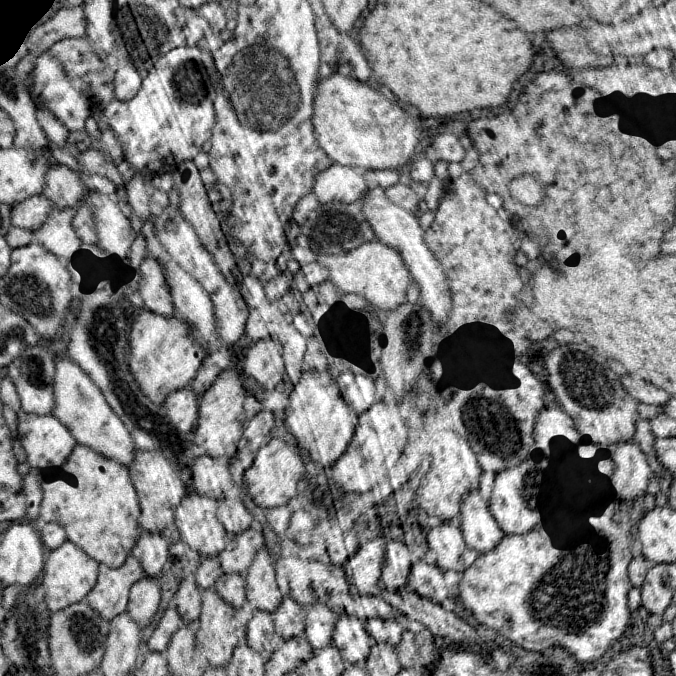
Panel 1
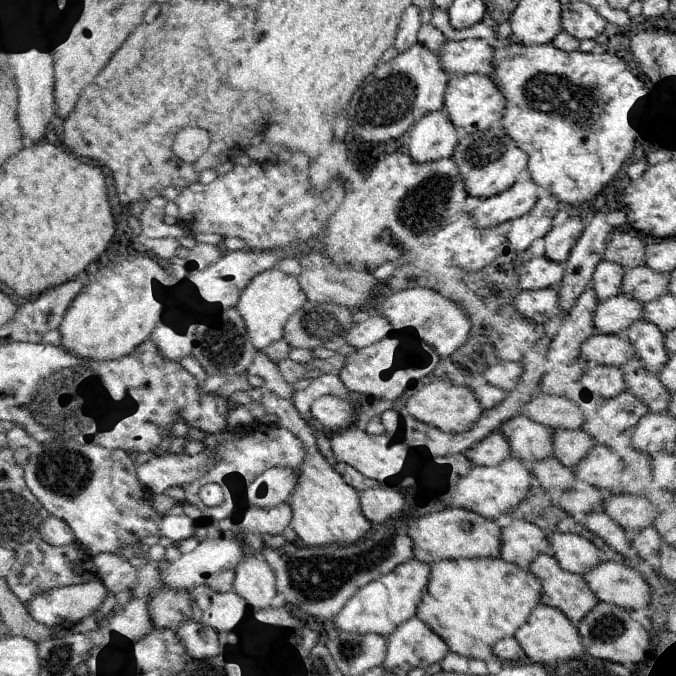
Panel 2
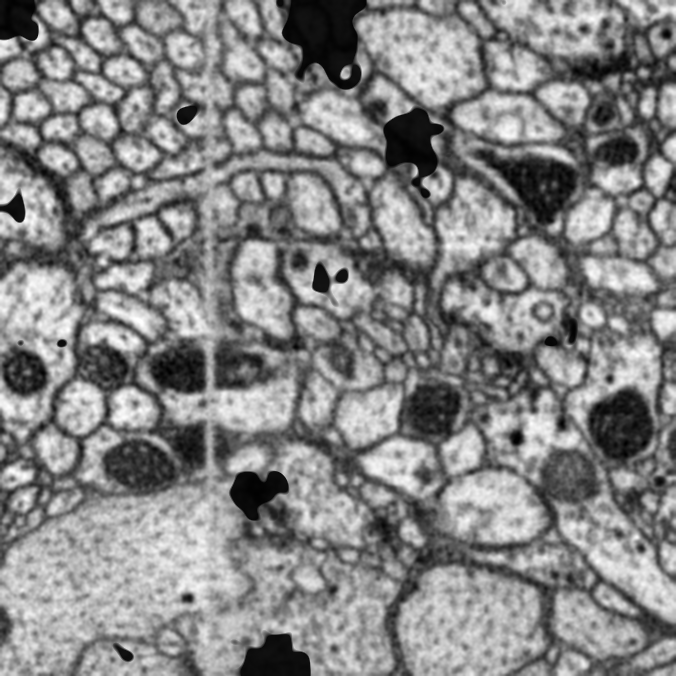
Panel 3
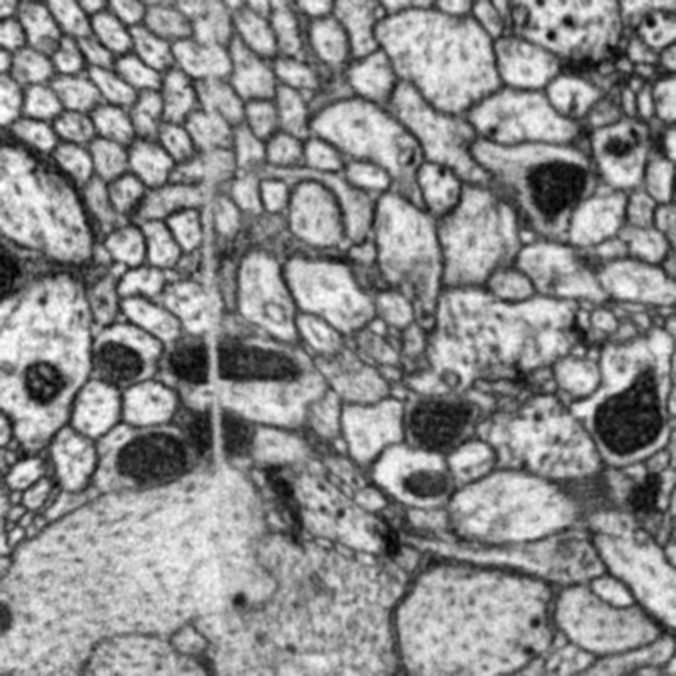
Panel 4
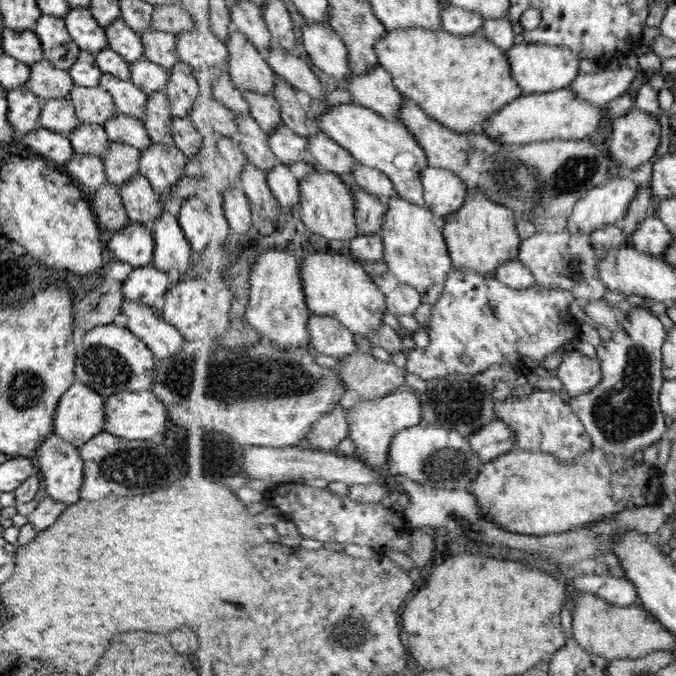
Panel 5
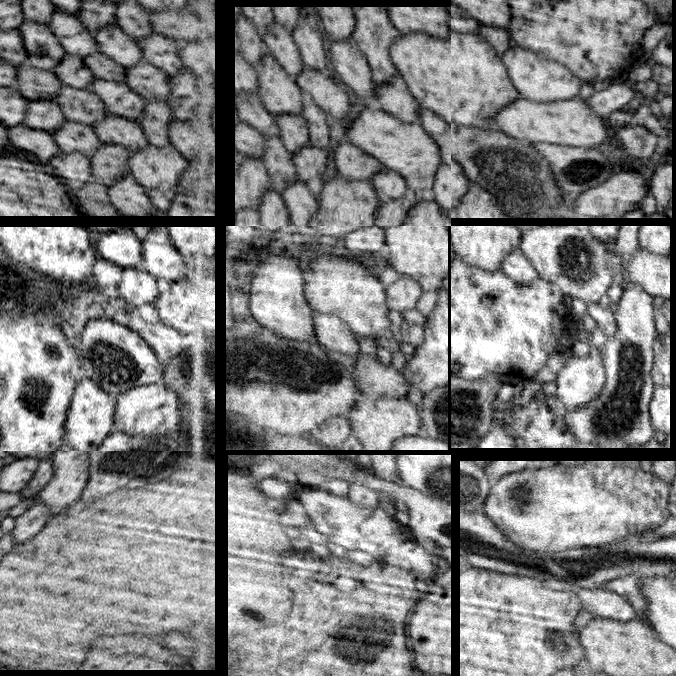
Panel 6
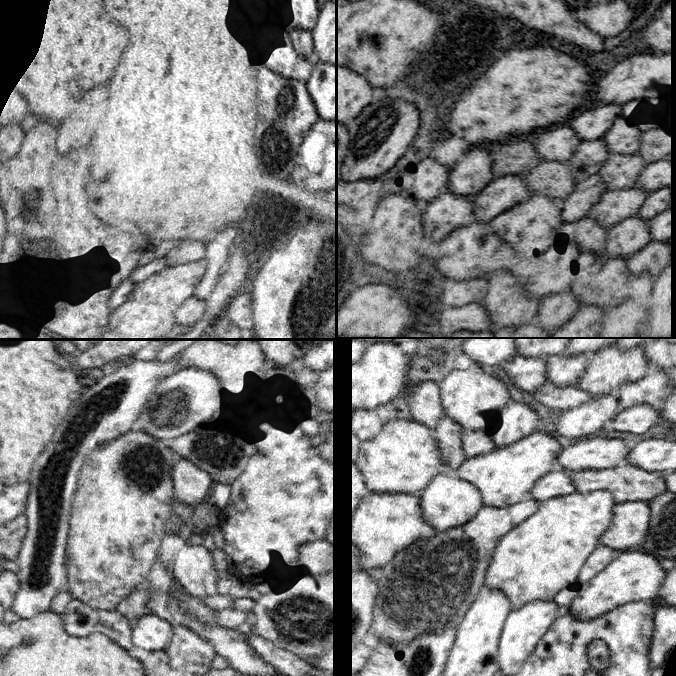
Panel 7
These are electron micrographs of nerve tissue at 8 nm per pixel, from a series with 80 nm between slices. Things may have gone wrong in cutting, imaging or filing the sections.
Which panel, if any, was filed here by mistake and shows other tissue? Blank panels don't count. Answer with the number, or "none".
none

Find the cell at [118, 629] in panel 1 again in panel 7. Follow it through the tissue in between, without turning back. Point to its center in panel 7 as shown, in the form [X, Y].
[651, 456]

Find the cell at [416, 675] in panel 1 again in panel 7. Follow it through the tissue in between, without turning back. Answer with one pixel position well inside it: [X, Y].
[557, 145]

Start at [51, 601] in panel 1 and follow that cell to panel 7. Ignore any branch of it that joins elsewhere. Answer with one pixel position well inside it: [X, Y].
[627, 529]

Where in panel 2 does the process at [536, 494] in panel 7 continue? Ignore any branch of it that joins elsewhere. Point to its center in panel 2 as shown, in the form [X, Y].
[520, 543]

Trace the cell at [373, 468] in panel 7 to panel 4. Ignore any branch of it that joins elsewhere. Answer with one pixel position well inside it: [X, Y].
[410, 256]

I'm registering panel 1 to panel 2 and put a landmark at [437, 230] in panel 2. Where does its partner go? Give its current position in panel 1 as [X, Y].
[462, 437]

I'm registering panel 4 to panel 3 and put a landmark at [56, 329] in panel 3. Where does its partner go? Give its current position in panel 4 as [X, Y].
[71, 330]

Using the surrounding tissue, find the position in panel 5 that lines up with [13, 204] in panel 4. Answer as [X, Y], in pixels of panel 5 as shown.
[17, 204]

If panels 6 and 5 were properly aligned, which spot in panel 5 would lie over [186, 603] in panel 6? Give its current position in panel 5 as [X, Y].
[193, 603]

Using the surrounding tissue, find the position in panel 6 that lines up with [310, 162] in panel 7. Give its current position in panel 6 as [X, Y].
[163, 423]

